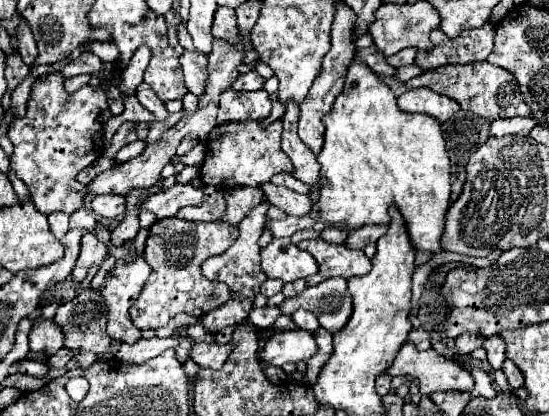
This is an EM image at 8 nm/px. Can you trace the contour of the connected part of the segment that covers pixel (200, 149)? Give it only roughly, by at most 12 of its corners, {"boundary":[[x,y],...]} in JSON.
{"boundary":[[198,142],[186,156],[174,156],[172,162],[202,166],[206,146]]}

